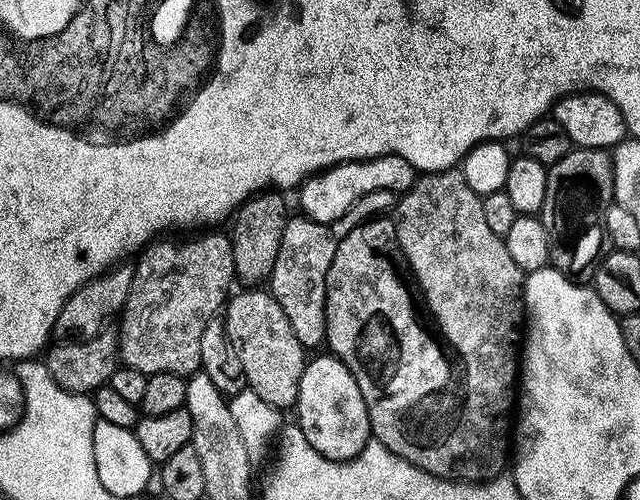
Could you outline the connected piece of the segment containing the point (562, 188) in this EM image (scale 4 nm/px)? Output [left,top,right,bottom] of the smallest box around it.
[541,147,615,283]

